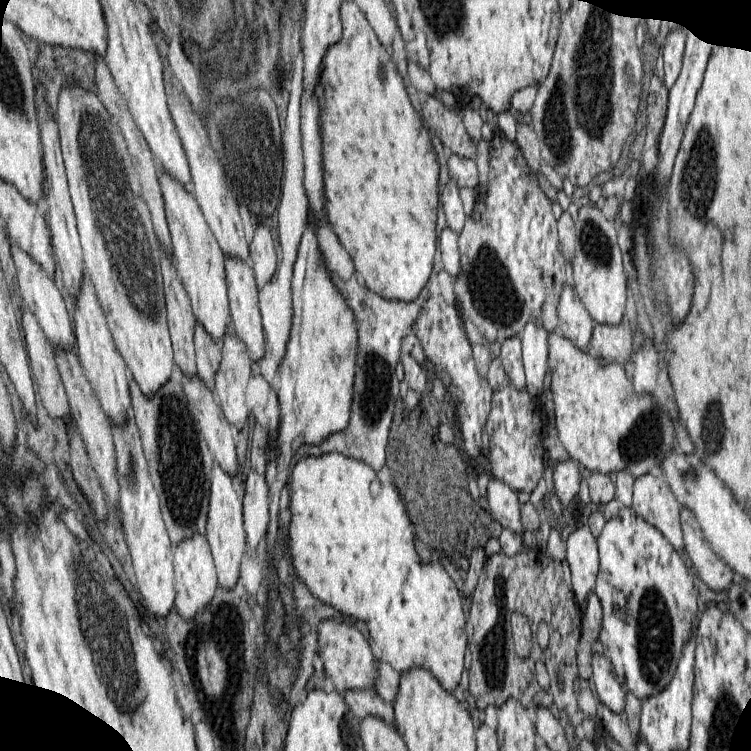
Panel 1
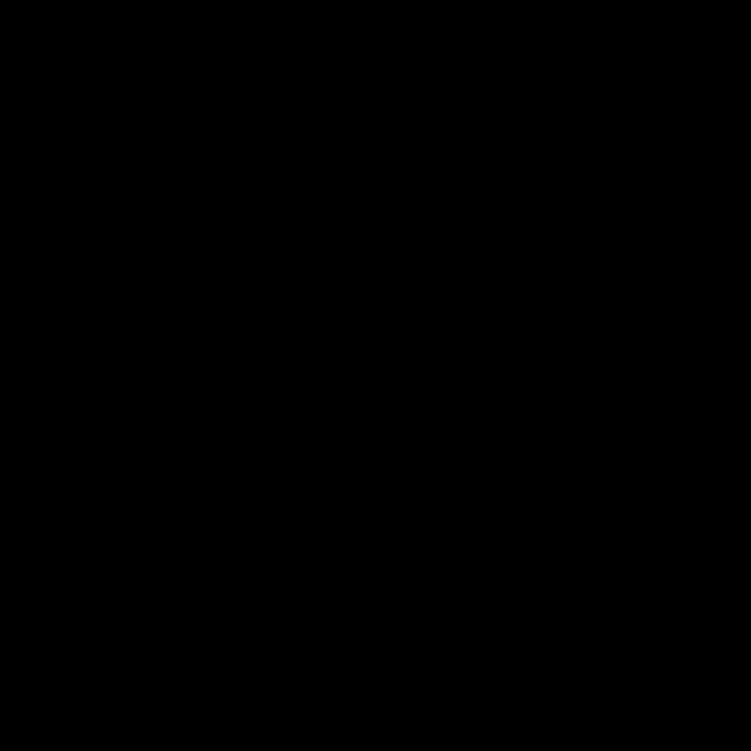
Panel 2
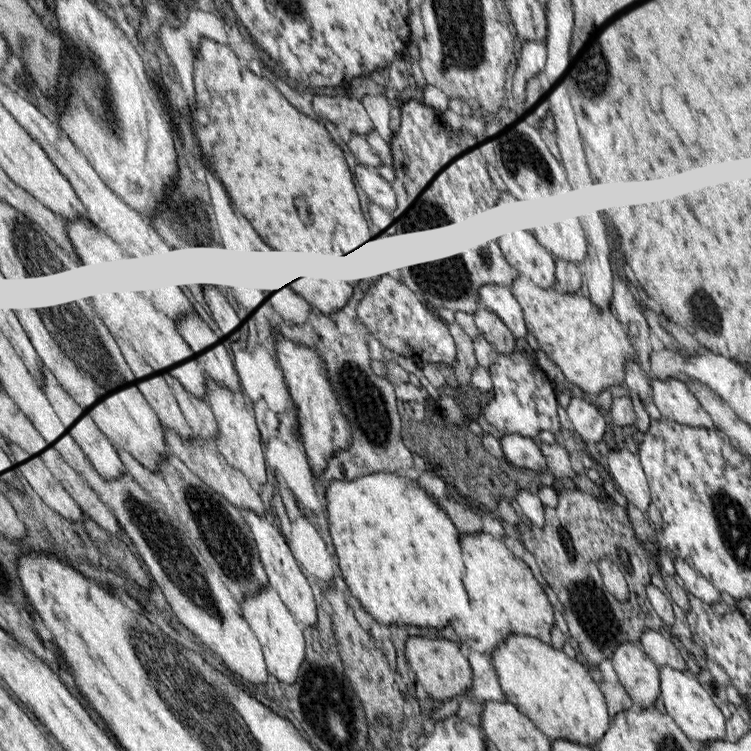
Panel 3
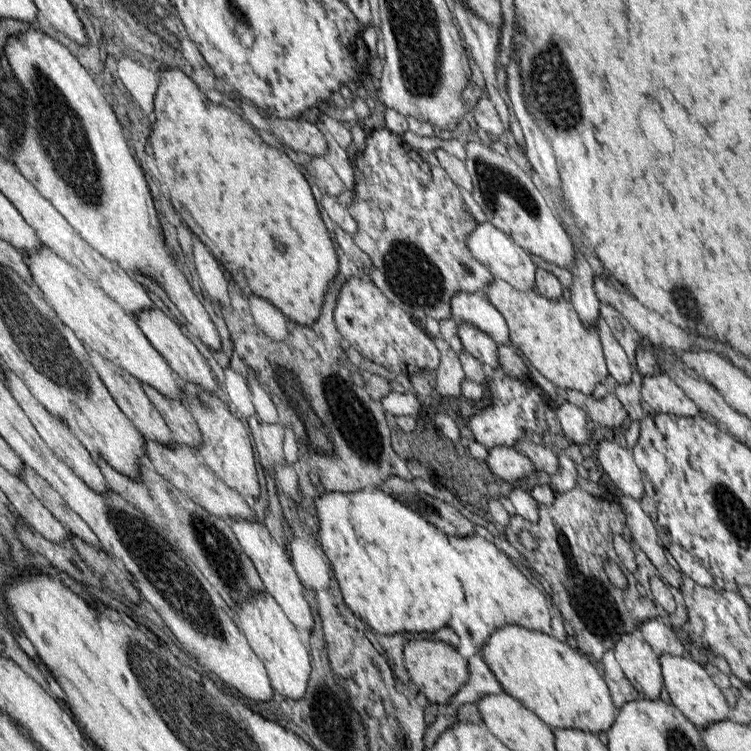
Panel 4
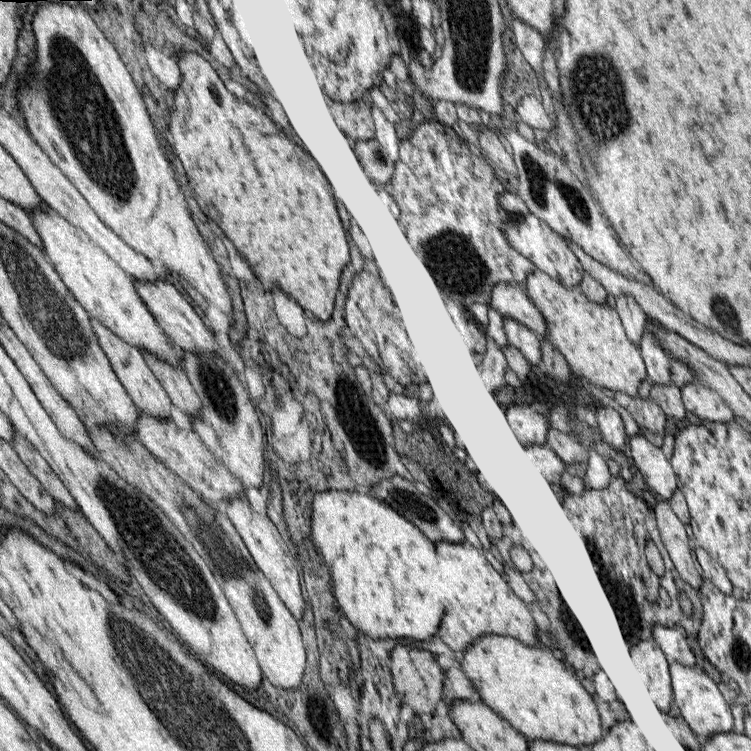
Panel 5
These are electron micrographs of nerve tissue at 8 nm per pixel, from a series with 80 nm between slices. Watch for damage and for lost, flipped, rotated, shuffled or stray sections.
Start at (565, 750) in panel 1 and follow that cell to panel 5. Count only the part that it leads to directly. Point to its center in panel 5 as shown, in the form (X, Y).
(672, 641)

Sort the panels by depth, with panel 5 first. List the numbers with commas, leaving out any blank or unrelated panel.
5, 4, 3, 1

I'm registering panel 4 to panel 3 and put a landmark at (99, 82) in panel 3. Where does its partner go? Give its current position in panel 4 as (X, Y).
(59, 123)

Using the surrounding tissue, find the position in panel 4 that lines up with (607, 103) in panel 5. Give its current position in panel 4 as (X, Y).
(561, 106)

